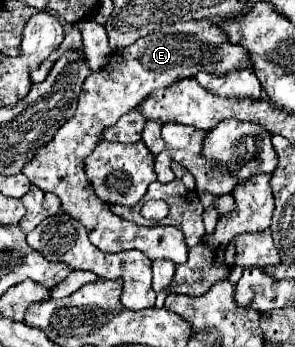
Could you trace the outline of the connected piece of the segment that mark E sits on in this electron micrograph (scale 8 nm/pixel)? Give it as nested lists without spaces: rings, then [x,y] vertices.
[[[202,19],[160,27],[154,33],[138,39],[130,47],[114,51],[110,57],[112,59],[106,63],[106,67],[86,77],[76,113],[58,129],[58,133],[46,147],[38,149],[38,153],[22,169],[22,173],[40,189],[58,195],[62,201],[62,211],[78,219],[86,227],[90,241],[100,251],[118,253],[126,249],[138,249],[150,261],[168,259],[174,263],[186,263],[188,245],[184,241],[184,233],[172,225],[138,227],[136,223],[114,215],[110,207],[102,203],[98,195],[94,195],[84,171],[84,159],[102,141],[102,131],[106,127],[112,127],[122,115],[130,113],[150,91],[170,87],[178,79],[194,77],[198,71],[226,75],[228,71],[246,69],[250,67],[250,55],[246,55],[246,49],[238,47],[238,43],[230,43],[230,39],[222,35],[222,27]]]

